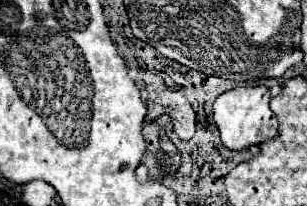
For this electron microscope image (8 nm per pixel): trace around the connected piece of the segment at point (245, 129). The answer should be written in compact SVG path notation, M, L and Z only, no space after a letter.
M264 85L258 87L236 87L230 89L214 101L214 123L218 125L220 139L228 149L242 151L250 145L258 145L266 141L268 137L274 137L278 133L278 121L276 115L270 109L270 89Z

